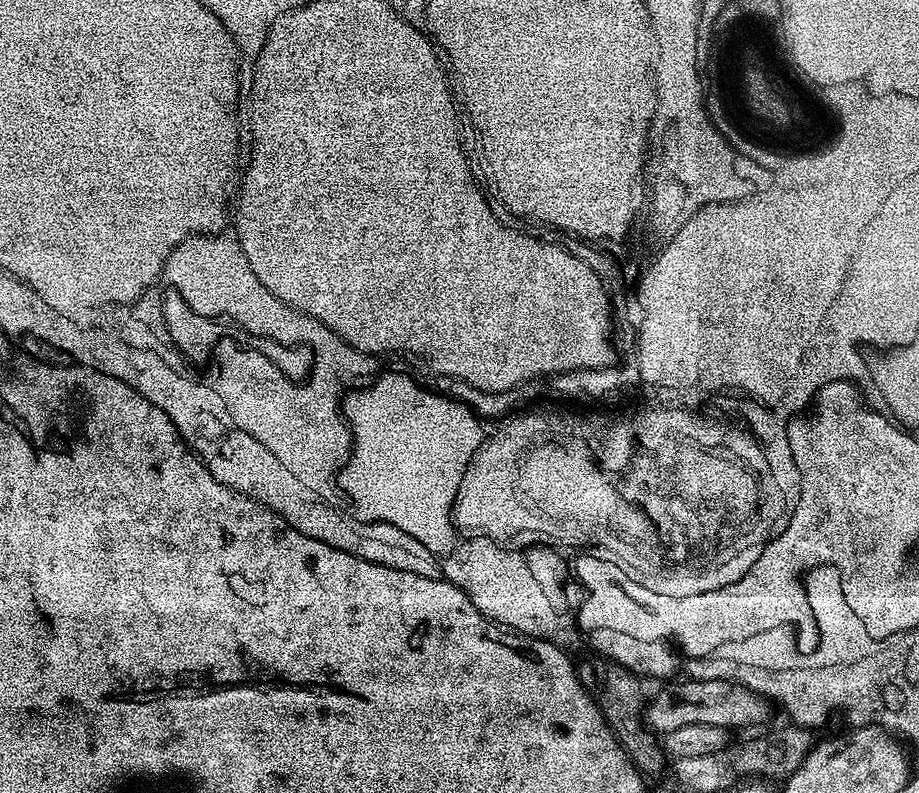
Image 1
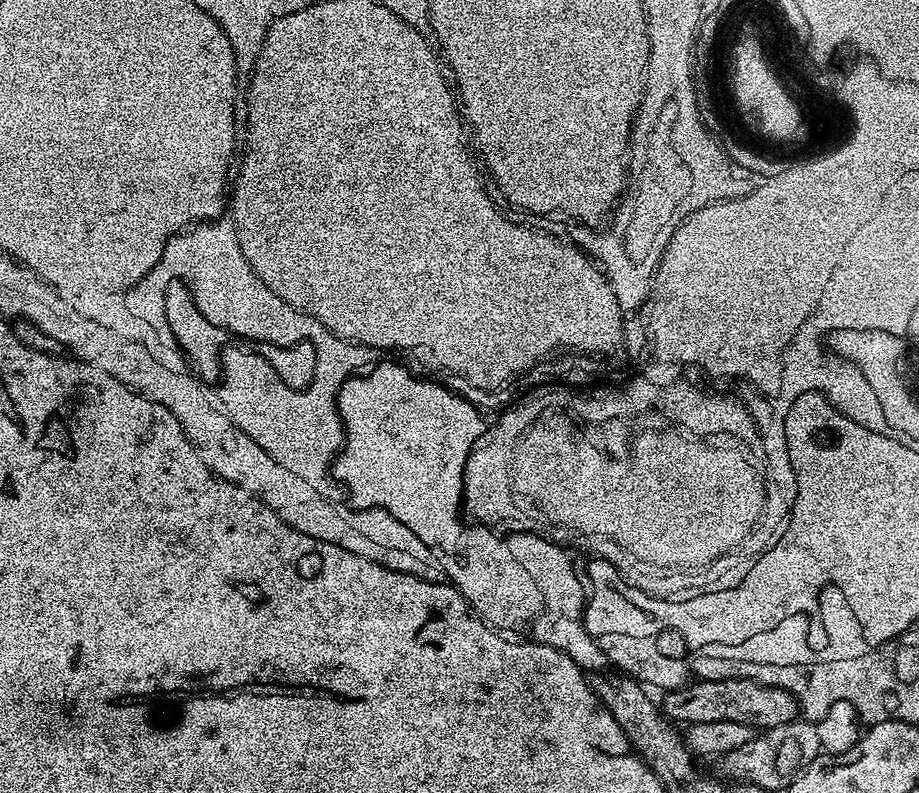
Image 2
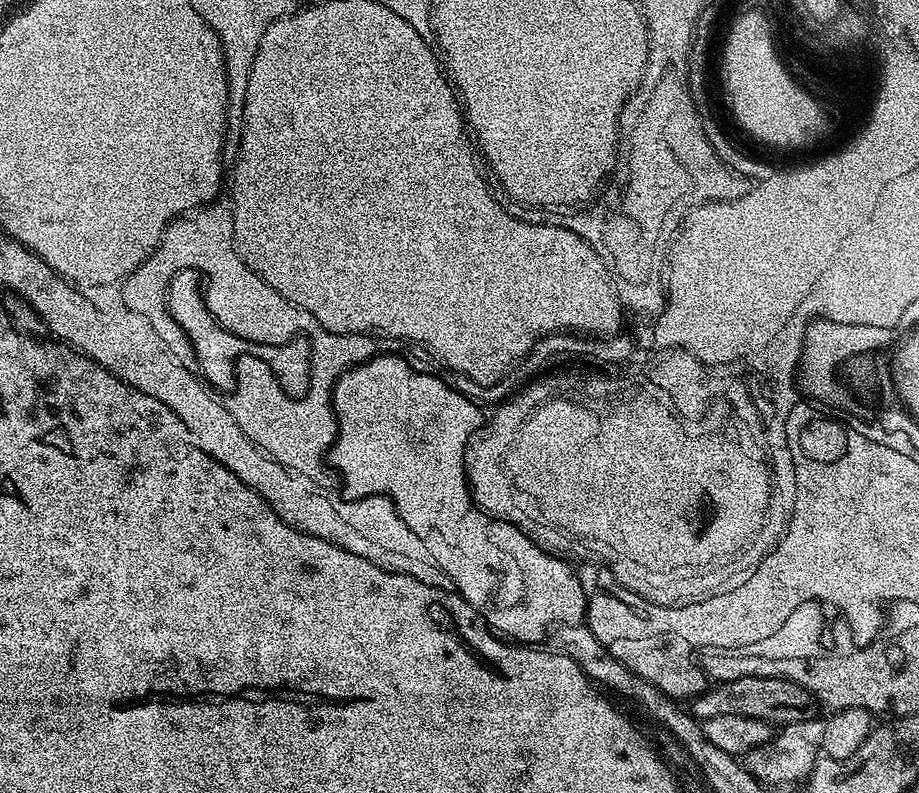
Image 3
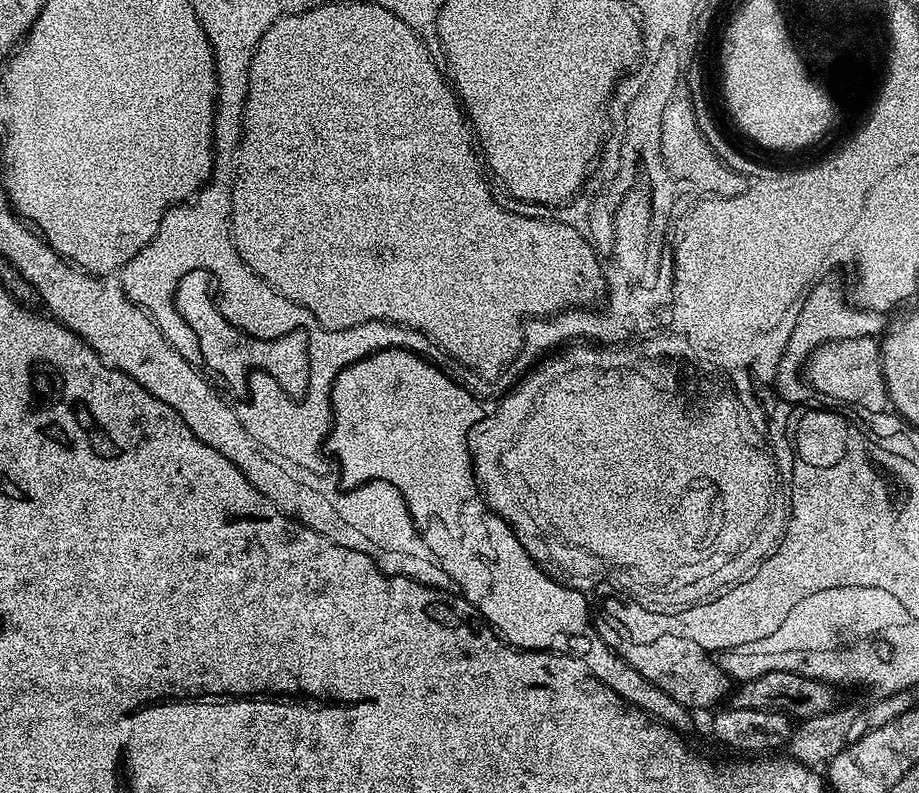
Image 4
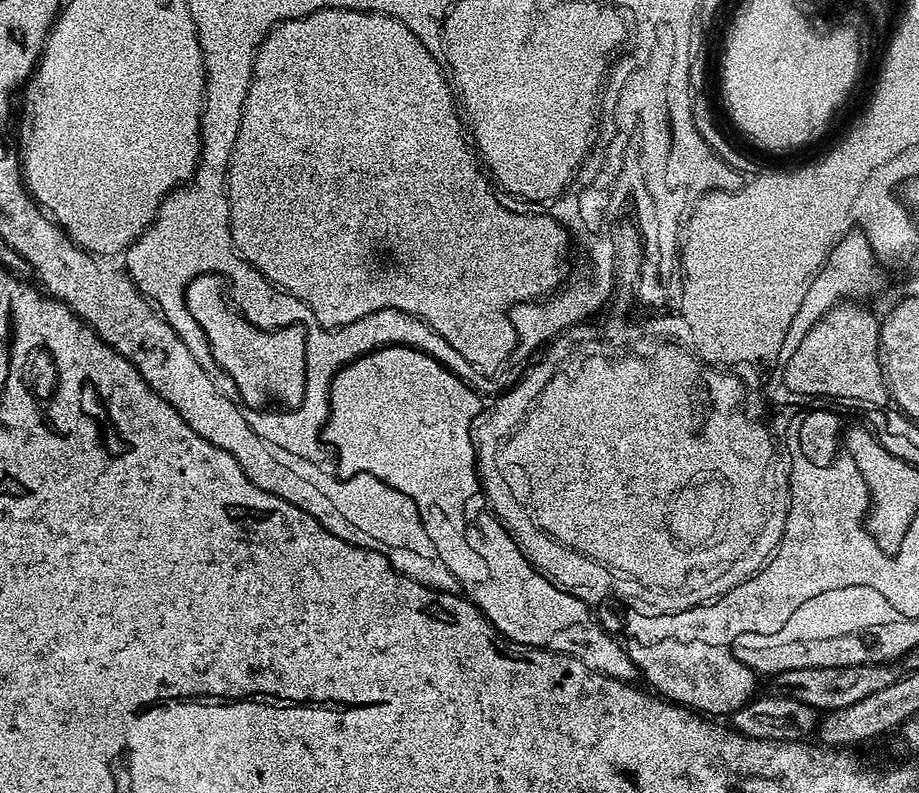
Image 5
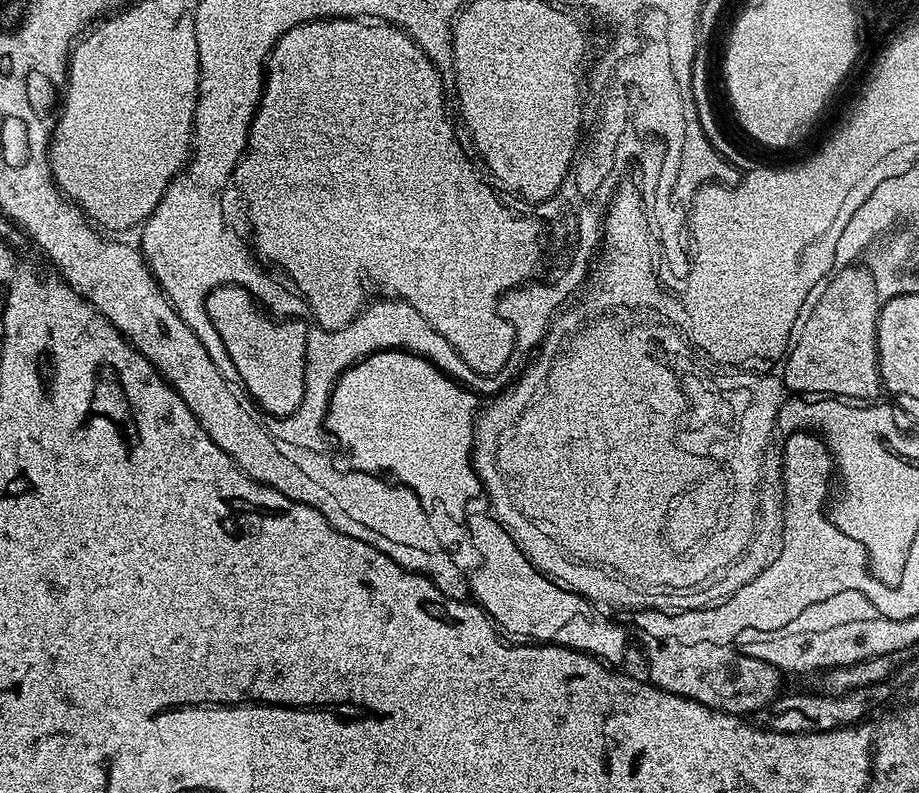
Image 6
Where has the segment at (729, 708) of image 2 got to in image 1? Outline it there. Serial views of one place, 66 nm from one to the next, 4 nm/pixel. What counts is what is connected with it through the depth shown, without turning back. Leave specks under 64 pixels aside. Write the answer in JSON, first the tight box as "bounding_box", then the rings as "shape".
{"bounding_box":[646,678,773,734],"shape":[[[733,678],[724,680],[684,680],[681,684],[668,682],[656,697],[646,704],[646,723],[656,734],[679,730],[682,726],[695,726],[703,722],[706,726],[722,726],[729,730],[735,728],[756,728],[772,716],[773,701],[758,694],[751,683]]]}

